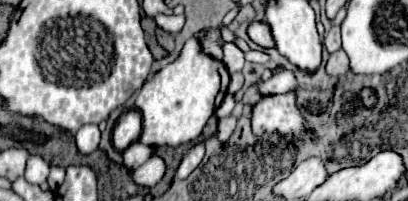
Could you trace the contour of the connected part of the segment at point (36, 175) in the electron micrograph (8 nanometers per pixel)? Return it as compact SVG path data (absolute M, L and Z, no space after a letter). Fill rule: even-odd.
M30 155L28 167L26 167L26 173L24 173L26 181L40 185L40 183L44 183L48 179L48 173L50 173L50 165L42 157Z

